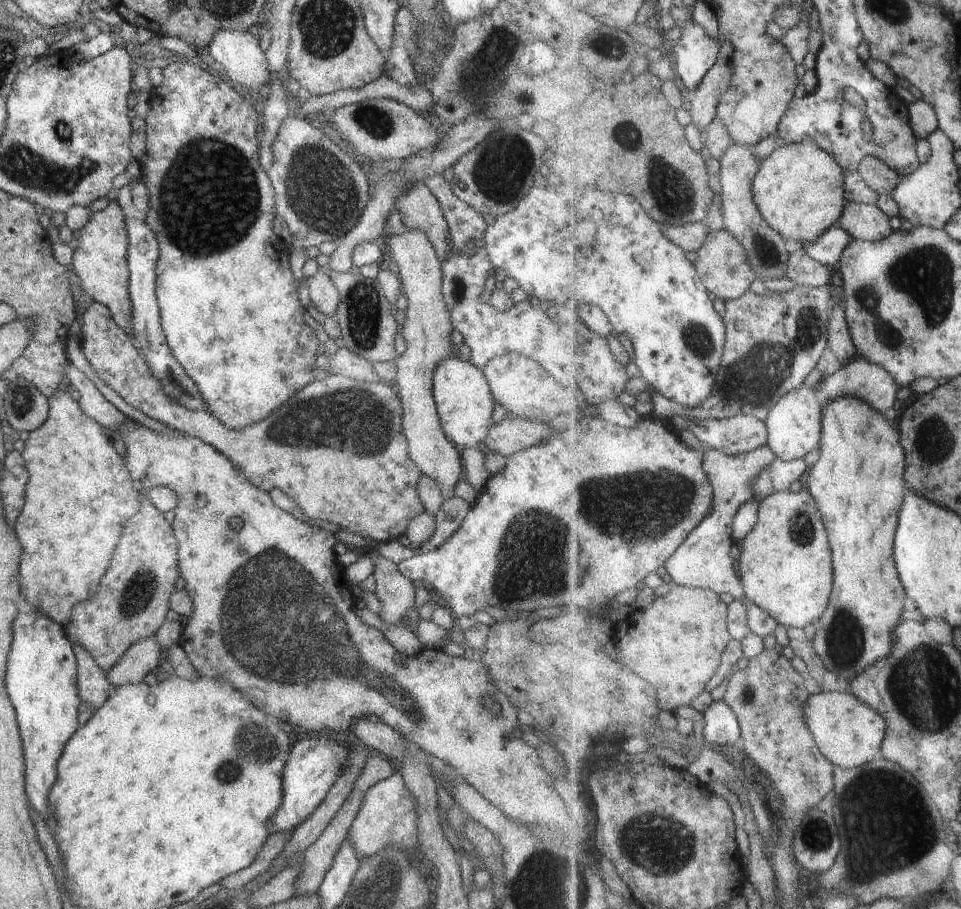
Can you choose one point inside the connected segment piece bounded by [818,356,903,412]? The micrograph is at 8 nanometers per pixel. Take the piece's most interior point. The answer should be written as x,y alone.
864,378

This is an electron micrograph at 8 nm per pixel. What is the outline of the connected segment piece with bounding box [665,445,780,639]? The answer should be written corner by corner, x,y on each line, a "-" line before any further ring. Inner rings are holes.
769,445
752,453
729,455
710,448
705,454
705,469
715,488
715,503
710,516
694,529
678,552
667,562
666,570
677,585
710,589
720,594
731,594
735,599
744,601
749,607
752,630
763,638
768,638
778,630
780,623
768,611
753,603
748,597
743,578
736,572
736,562
730,554
737,542
734,537
734,520
740,508
755,499
755,482
769,466
774,464
777,454

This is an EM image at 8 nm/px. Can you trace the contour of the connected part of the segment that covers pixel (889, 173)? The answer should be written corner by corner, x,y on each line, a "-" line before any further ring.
867,156
861,164
861,173
866,182
880,195
894,194
903,176
881,158

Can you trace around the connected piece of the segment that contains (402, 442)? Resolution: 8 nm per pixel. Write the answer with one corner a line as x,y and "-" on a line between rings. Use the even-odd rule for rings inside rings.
94,301
81,314
80,350
90,366
120,398
146,416
167,424
219,450
256,487
264,492
278,488
292,498
310,518
328,520
342,530
372,541
389,542
405,535
409,522
426,512
418,496
417,486
422,472
409,458
409,444
402,428
402,407
394,385
383,380
363,383
344,375
328,375
306,385
288,401
273,410
270,416
242,430
230,430
208,411
191,411
183,404
171,401
163,393
160,381
138,352
134,338
127,335
111,317
110,311

